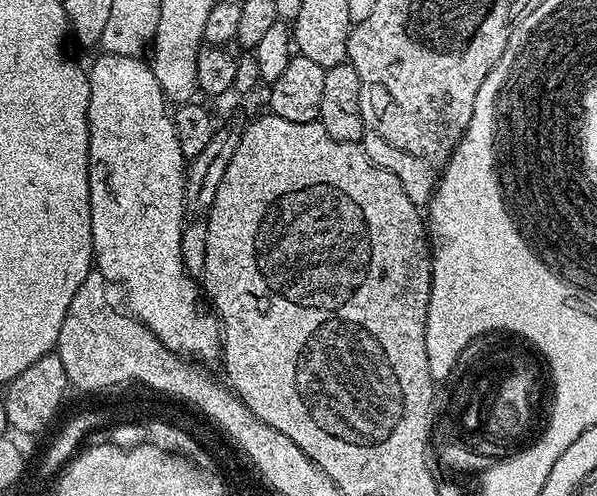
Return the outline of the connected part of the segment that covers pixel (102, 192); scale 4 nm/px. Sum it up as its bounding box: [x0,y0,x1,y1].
[88,54,222,362]

